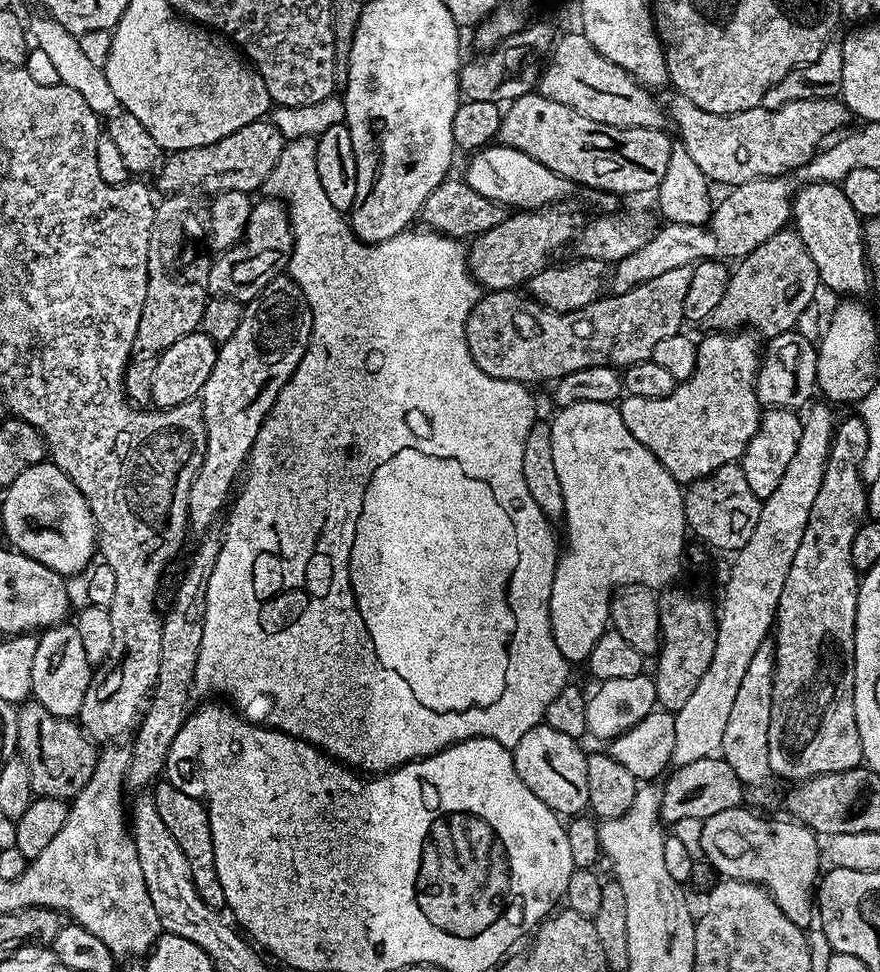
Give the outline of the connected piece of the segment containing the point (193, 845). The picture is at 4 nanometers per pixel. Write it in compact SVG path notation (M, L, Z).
M164 782L160 789L154 792L157 805L162 814L162 822L170 826L170 834L174 834L174 842L182 846L186 858L190 862L190 874L202 902L214 909L225 907L222 882L218 882L218 866L214 862L214 838L210 834L208 809L201 801L184 792L183 787L172 782Z

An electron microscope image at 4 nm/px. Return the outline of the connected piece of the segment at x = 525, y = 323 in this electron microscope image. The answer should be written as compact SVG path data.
M691 267L666 270L666 274L650 278L650 282L642 282L625 292L609 295L609 300L595 300L593 304L588 304L576 312L552 312L515 288L497 292L485 291L479 302L470 310L468 321L464 324L464 337L482 374L490 374L490 378L499 380L512 380L525 386L540 384L543 380L555 382L574 370L586 370L586 366L615 366L623 370L629 364L652 359L654 346L658 346L662 338L675 336L683 329L680 327L685 327L684 302L686 290L690 286L691 273Z

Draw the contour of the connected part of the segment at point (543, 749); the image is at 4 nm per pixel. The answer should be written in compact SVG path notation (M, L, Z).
M541 722L534 726L534 730L526 730L522 742L518 742L512 749L514 758L514 770L518 770L518 778L530 786L533 794L538 794L550 810L564 818L571 818L581 815L588 808L588 799L590 798L590 785L586 782L586 766L588 765L588 756L586 752L580 749L581 741L570 734L562 734L559 730L554 730L549 724Z

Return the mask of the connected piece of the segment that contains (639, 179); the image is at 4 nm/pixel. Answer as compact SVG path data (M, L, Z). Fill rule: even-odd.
M539 91L527 92L511 101L500 117L499 143L530 154L554 174L564 176L573 185L597 188L600 194L648 192L660 187L662 174L670 162L674 140L659 128L619 128L594 122L562 102L554 102Z

